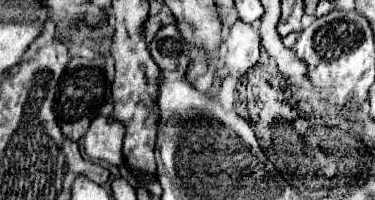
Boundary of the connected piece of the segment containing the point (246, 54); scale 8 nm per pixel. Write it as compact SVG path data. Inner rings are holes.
M236 21L224 45L226 45L226 61L224 61L226 77L240 79L250 67L258 63L260 35L252 25Z

